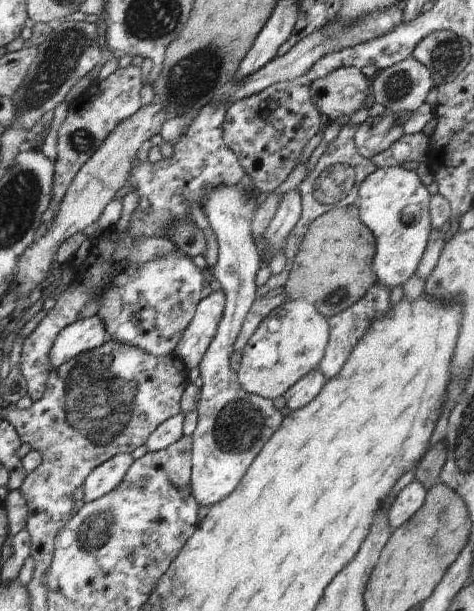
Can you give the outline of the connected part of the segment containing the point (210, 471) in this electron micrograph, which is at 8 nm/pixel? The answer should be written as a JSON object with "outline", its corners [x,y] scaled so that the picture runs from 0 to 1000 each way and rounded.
{"outline":[[[462,306],[445,309],[426,324],[424,340],[460,391],[460,429],[451,435],[451,453],[475,483],[475,504],[458,547],[420,597],[426,635],[418,643],[422,653],[414,666],[416,700],[403,712],[403,799],[422,830],[447,830],[502,797],[536,750],[595,696],[597,681],[576,664],[576,655],[513,638],[500,612],[485,606],[492,565],[540,493],[542,448],[555,440],[549,412],[530,386],[544,314],[523,316],[496,306]]]}

